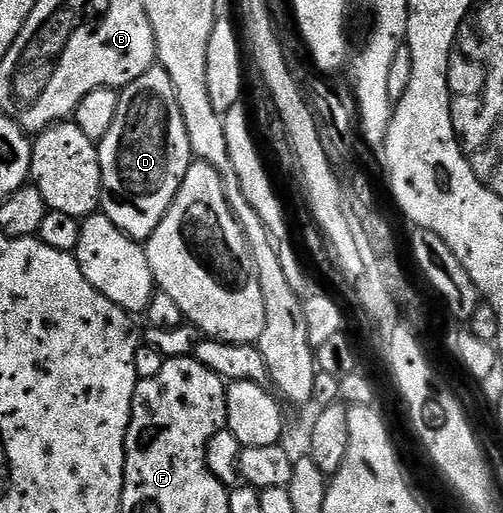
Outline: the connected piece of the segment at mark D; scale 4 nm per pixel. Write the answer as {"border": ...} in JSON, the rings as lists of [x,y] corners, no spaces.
{"border":[[[151,66],[145,75],[133,79],[133,83],[118,90],[117,115],[113,115],[113,127],[98,142],[99,162],[101,163],[101,183],[103,193],[99,196],[101,211],[120,231],[140,243],[161,223],[169,211],[173,199],[183,182],[185,171],[190,167],[193,154],[185,123],[181,119],[181,107],[177,107],[177,95],[173,91],[173,79],[159,66]]]}

